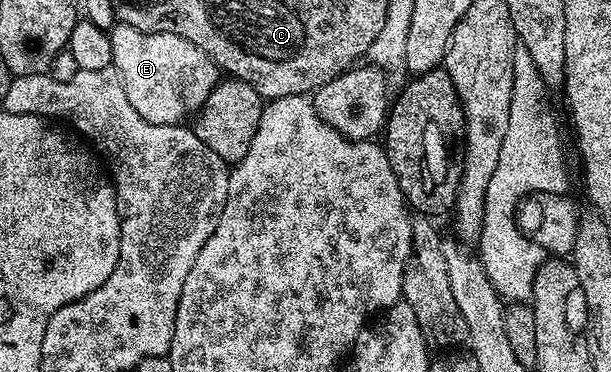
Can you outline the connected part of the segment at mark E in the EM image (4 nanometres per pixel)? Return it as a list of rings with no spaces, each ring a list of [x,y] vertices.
[[[116,24],[113,27],[110,30],[112,66],[120,73],[126,96],[130,100],[130,104],[134,104],[134,112],[138,112],[138,116],[150,120],[150,124],[175,126],[183,123],[184,117],[188,113],[191,115],[193,112],[198,112],[202,108],[202,104],[206,104],[206,96],[210,96],[210,92],[216,87],[217,82],[221,81],[222,70],[217,66],[216,61],[206,52],[202,52],[202,48],[190,44],[190,40],[170,32],[147,34],[138,28],[123,24]]]

